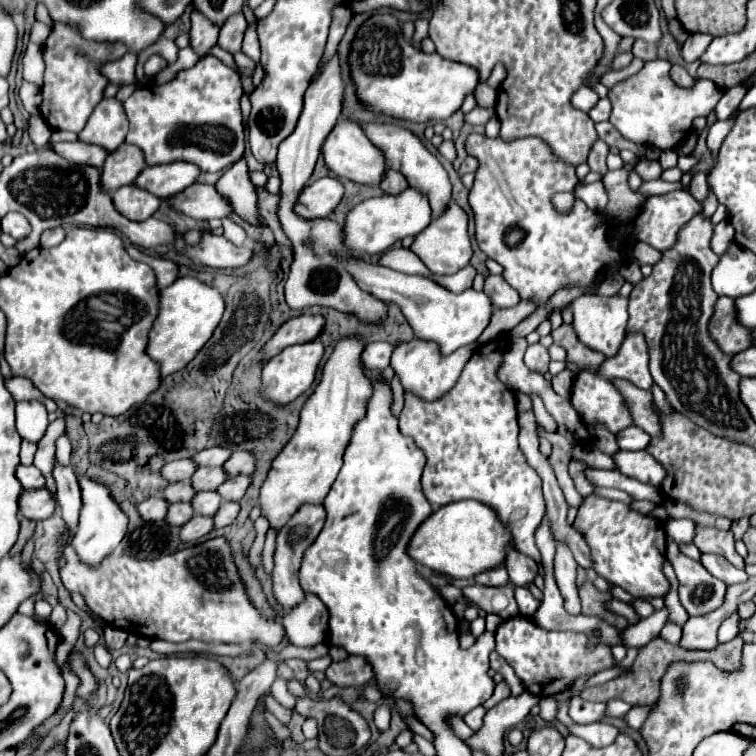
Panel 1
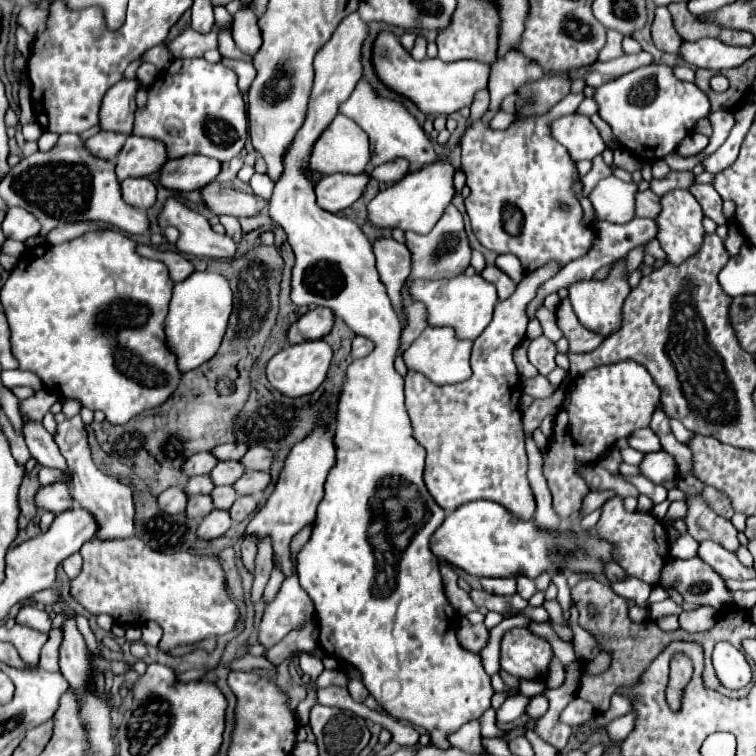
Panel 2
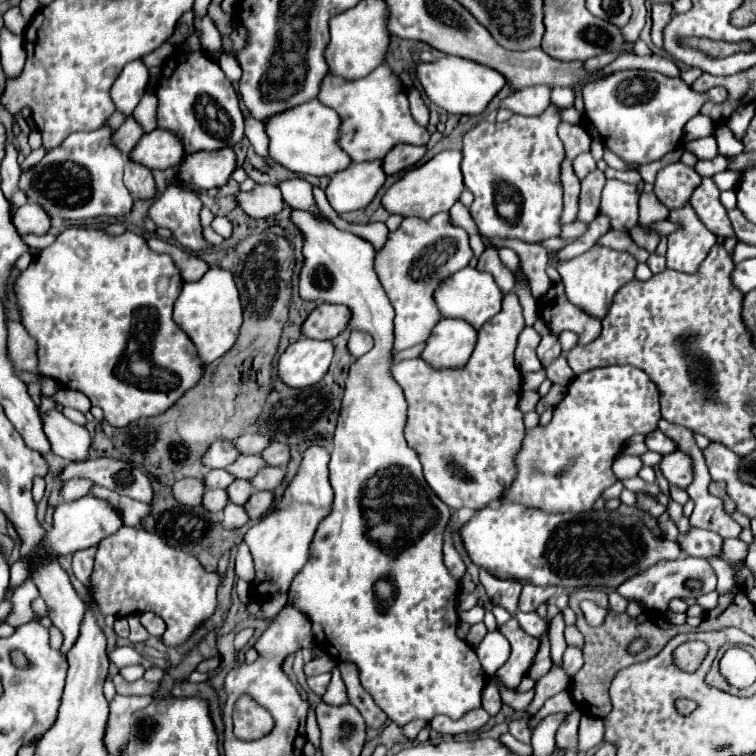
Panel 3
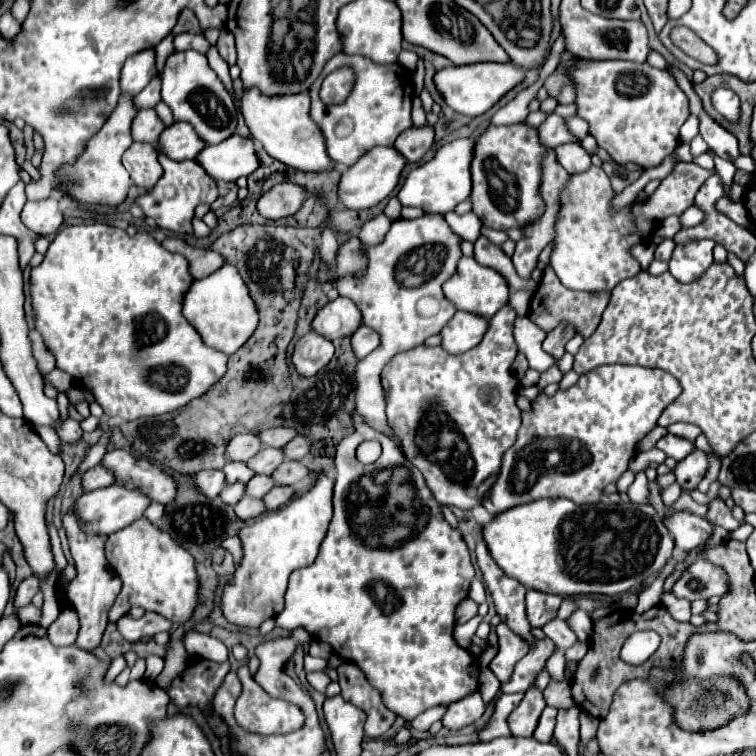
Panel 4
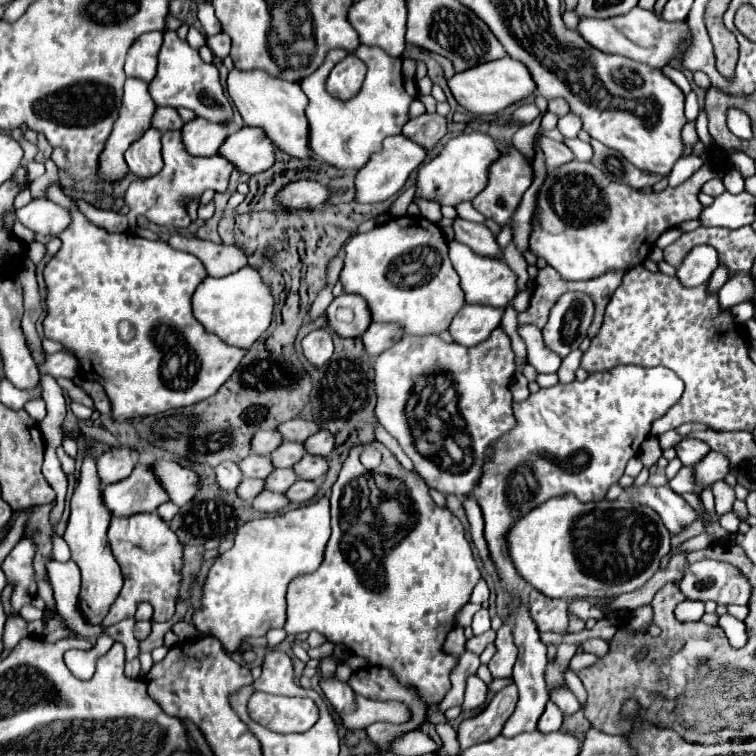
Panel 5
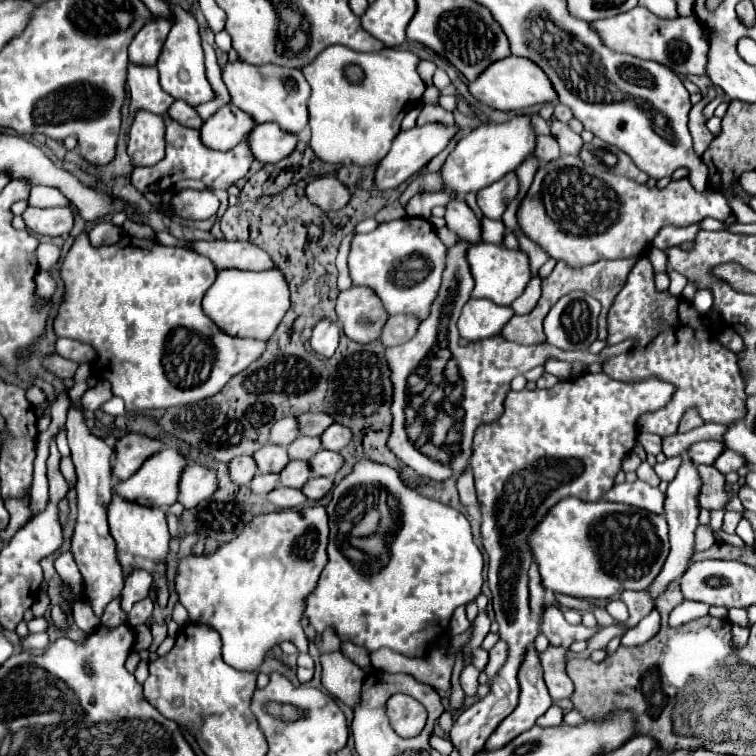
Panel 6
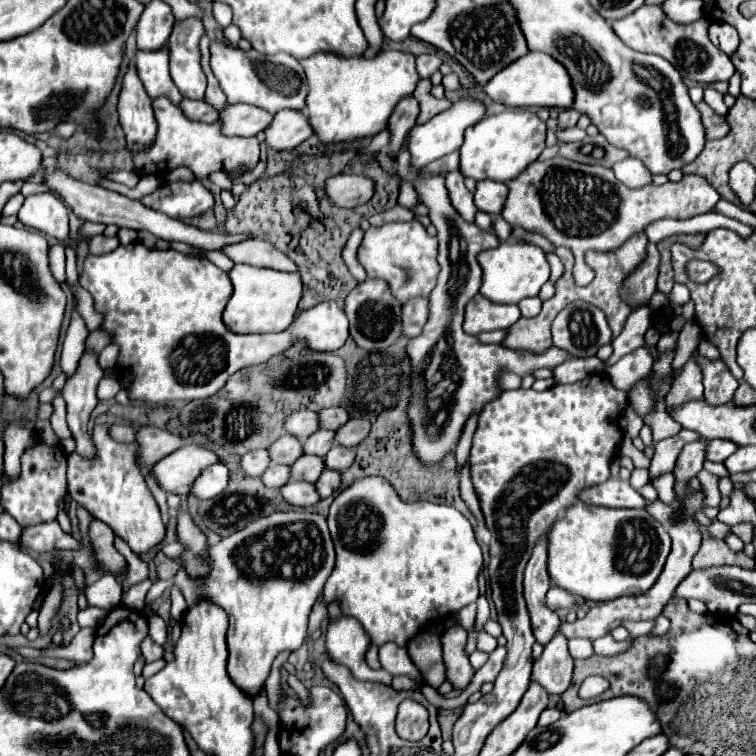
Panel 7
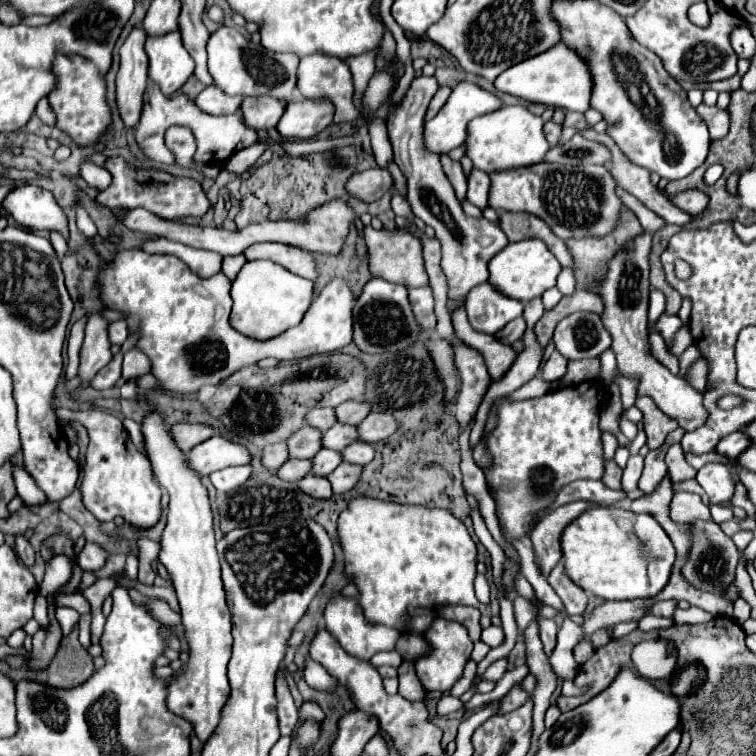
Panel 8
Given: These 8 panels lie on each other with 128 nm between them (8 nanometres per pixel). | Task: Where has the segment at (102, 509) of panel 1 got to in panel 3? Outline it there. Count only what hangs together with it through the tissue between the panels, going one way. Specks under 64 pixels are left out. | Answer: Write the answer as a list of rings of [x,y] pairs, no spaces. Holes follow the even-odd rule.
[[[38,408],[38,414],[44,434],[48,436],[48,442],[58,456],[66,460],[86,460],[90,448],[90,434],[84,426],[74,424],[56,408],[48,412],[42,412]],[[92,488],[90,492],[92,496],[104,496],[104,500],[112,500],[112,504],[116,504],[116,508],[120,508],[120,512],[124,512],[124,524],[126,526],[140,526],[142,518],[146,518],[150,514],[150,504],[132,500],[128,496],[120,496],[116,492],[108,492],[106,488]]]

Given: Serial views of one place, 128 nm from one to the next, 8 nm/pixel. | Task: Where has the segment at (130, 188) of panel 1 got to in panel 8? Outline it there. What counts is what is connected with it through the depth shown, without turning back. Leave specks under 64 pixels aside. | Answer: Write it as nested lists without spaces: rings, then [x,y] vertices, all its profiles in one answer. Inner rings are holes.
[[[142,26],[132,28],[120,48],[120,70],[116,76],[116,102],[126,126],[134,126],[140,118],[144,88],[148,82],[148,56],[144,42],[148,34]]]

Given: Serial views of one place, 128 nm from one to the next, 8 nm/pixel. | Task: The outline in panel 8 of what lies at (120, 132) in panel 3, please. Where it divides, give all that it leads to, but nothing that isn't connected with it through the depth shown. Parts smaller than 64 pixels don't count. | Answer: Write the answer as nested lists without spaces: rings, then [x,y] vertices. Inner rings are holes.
[[[212,84],[204,92],[200,92],[200,96],[196,98],[196,104],[204,112],[220,116],[220,114],[236,114],[236,112],[240,112],[242,100],[244,100],[244,96],[228,96],[226,92],[222,92],[220,88],[216,88]]]

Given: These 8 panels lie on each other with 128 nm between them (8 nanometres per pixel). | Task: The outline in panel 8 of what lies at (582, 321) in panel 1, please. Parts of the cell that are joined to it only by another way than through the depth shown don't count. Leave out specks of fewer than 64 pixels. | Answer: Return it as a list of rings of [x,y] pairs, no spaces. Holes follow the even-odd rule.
[[[534,164],[502,172],[490,172],[488,204],[500,212],[530,212],[540,216],[558,238],[604,236],[618,224],[620,200],[614,194],[614,178],[604,166],[562,166]],[[688,190],[688,192],[680,192],[680,194],[676,194],[676,196],[670,196],[670,200],[678,206],[678,208],[682,208],[684,212],[688,212],[688,214],[700,214],[704,208],[706,208],[706,204],[708,204],[708,196],[704,196],[704,192],[696,192],[696,190]]]

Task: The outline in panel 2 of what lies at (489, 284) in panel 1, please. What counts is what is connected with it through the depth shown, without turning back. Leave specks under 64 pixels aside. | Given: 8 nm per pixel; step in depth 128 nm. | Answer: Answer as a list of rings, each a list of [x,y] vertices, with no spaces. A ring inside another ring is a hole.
[[[492,264],[492,266],[486,266],[486,268],[480,272],[480,276],[484,276],[484,280],[488,280],[488,282],[492,282],[492,284],[496,286],[499,300],[509,298],[516,290],[517,284],[512,278],[506,276],[506,274],[504,274],[500,268],[496,268],[494,264]]]

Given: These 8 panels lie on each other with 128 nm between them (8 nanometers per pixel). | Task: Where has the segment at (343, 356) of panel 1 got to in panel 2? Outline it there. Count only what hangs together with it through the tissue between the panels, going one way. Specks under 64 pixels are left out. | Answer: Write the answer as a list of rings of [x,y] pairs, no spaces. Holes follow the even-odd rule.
[[[312,432],[308,440],[302,440],[300,444],[296,444],[296,448],[290,450],[286,466],[280,472],[280,478],[272,496],[258,510],[258,514],[254,514],[254,518],[250,520],[246,528],[246,534],[248,536],[252,534],[256,542],[260,542],[266,536],[270,538],[272,548],[274,548],[274,566],[284,576],[292,576],[296,572],[296,560],[292,556],[290,542],[304,526],[314,524],[316,508],[324,496],[324,482],[334,462],[336,462],[336,452],[334,452],[330,432]]]

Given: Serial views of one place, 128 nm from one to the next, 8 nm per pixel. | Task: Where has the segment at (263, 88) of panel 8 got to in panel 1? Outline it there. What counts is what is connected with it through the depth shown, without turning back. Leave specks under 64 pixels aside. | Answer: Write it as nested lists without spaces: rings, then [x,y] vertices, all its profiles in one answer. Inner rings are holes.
[[[338,120],[338,124],[332,128],[332,132],[328,134],[324,146],[322,146],[322,156],[326,166],[340,178],[348,178],[352,182],[358,184],[370,184],[370,186],[378,186],[380,184],[380,176],[384,176],[384,154],[378,152],[374,148],[374,144],[366,138],[366,134],[362,132],[362,128],[352,122],[352,120]]]

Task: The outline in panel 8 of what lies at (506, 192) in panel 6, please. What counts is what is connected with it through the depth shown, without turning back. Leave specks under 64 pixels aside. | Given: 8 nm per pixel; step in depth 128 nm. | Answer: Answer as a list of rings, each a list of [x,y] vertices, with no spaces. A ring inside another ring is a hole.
[[[472,168],[470,176],[468,176],[468,194],[466,194],[466,198],[478,208],[488,206],[488,174],[486,172],[480,172],[480,170]]]

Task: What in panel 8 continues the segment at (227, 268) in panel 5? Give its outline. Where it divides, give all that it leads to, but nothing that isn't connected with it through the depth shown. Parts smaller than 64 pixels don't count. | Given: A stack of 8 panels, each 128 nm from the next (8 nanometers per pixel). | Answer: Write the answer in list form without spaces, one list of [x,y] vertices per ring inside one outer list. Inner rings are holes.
[[[264,242],[264,244],[254,244],[252,248],[248,248],[248,252],[244,252],[244,256],[248,260],[262,260],[262,258],[272,260],[308,280],[318,278],[314,258],[310,256],[310,252],[300,250],[300,248],[292,248],[292,246],[276,244],[276,242]]]

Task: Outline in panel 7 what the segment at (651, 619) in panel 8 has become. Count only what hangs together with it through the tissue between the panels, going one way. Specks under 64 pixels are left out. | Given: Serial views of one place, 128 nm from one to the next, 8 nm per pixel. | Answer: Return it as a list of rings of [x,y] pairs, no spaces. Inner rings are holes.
[[[648,620],[648,622],[628,622],[624,624],[624,628],[630,630],[630,638],[636,638],[636,636],[642,636],[642,634],[650,634],[652,628],[654,628],[654,622]]]

